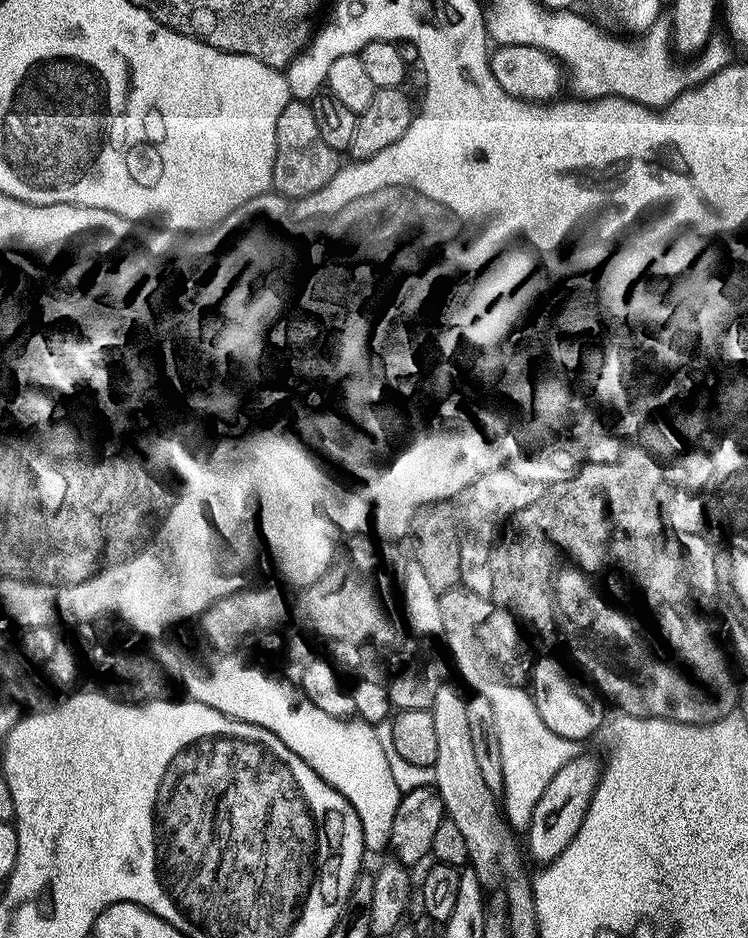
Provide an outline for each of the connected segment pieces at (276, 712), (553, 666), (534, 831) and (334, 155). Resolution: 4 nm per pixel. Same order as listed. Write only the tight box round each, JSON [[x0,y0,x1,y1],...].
[[186,652,427,853],[530,652,606,742],[527,754,602,866],[272,98,341,196]]

